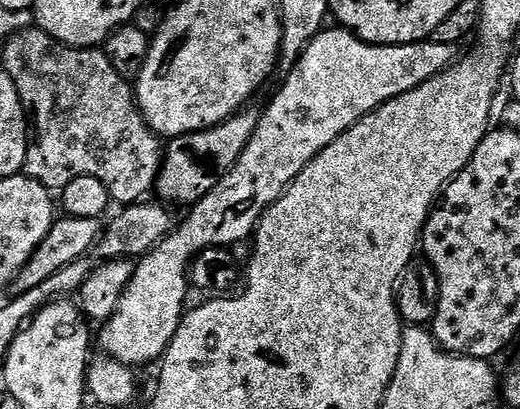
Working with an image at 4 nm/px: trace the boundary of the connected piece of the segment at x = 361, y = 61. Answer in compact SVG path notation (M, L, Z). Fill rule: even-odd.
M336 25L328 31L322 30L317 37L313 37L313 41L303 51L303 56L294 67L286 72L287 80L283 83L283 88L276 93L271 99L271 104L266 108L262 108L259 116L259 124L253 133L253 137L249 141L249 145L245 145L245 153L241 153L241 157L237 161L235 168L225 176L218 185L209 192L204 199L199 200L190 208L191 216L184 221L183 224L176 226L171 234L166 235L162 241L142 256L135 264L135 272L129 281L129 285L125 289L125 293L121 297L121 301L117 305L117 309L113 313L113 317L102 324L97 331L97 343L103 346L102 354L104 356L116 359L128 365L136 365L135 363L151 363L162 360L163 355L167 352L168 345L173 341L173 337L177 333L179 323L183 320L185 314L185 306L183 302L187 299L187 291L189 292L189 272L191 269L191 261L195 256L199 255L206 247L226 247L234 248L234 243L239 243L242 239L250 240L254 236L255 228L259 226L259 218L267 212L271 204L276 203L281 196L287 191L289 184L305 169L305 165L309 165L309 161L313 161L313 157L317 157L329 145L333 145L333 141L337 141L337 137L341 137L341 133L345 133L356 123L364 119L370 111L375 111L382 103L388 103L393 97L397 97L401 93L409 93L409 89L417 89L417 85L425 85L425 81L429 81L433 77L437 77L437 73L441 73L447 67L452 66L456 62L456 48L449 43L436 43L434 41L424 41L421 43L402 43L401 45L381 45L380 43L367 43L364 39L358 39L352 31L344 29L342 26Z

